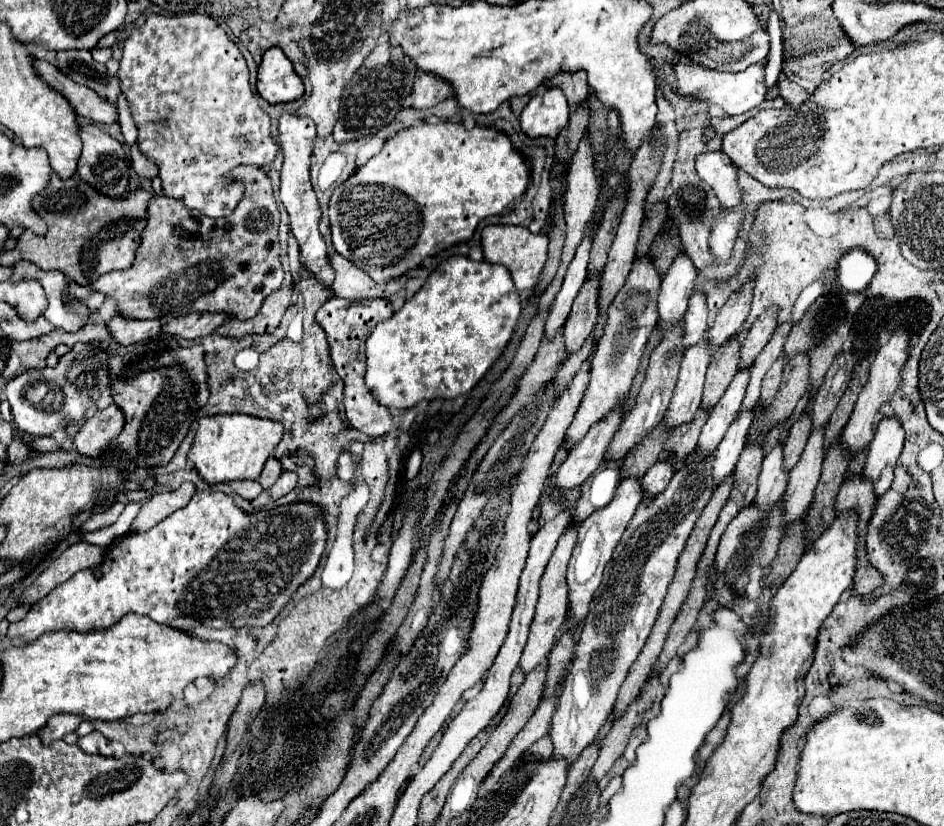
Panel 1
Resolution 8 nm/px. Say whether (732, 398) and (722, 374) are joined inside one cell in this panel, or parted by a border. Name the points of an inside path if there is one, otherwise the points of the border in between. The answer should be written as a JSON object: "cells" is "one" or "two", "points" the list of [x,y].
{"cells":"two","points":[[710,410],[722,398],[730,381],[732,381],[732,377],[734,377],[739,368]]}

